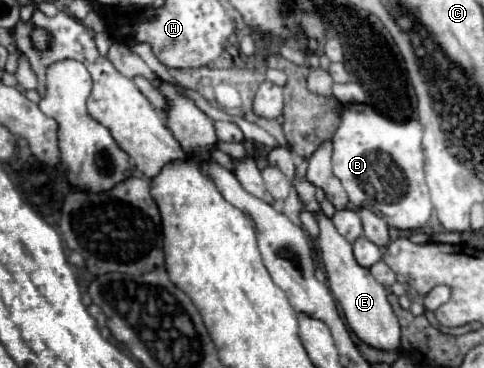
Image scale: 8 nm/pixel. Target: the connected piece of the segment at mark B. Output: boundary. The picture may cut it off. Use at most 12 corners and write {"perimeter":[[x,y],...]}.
{"perimeter":[[345,105],[333,173],[389,227],[433,213],[423,127]]}

